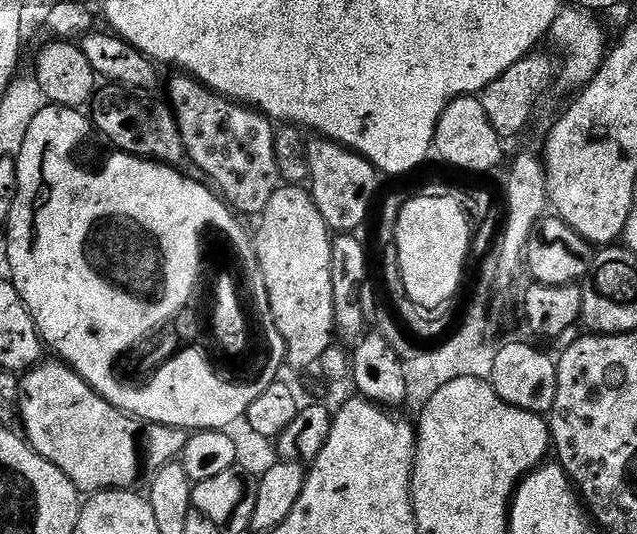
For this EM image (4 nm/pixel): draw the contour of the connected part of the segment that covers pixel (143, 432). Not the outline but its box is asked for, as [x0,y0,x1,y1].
[16,360,187,495]

